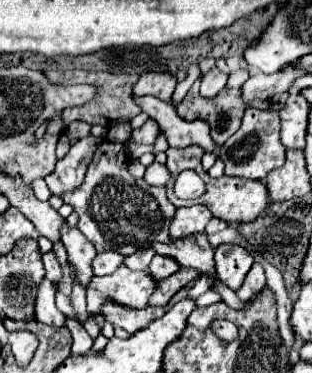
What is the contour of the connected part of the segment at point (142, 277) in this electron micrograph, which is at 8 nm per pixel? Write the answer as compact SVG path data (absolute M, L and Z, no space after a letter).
M122 265L112 275L92 279L86 291L88 313L100 313L104 299L112 299L134 309L148 307L148 301L156 289L158 281L148 271L132 271Z

